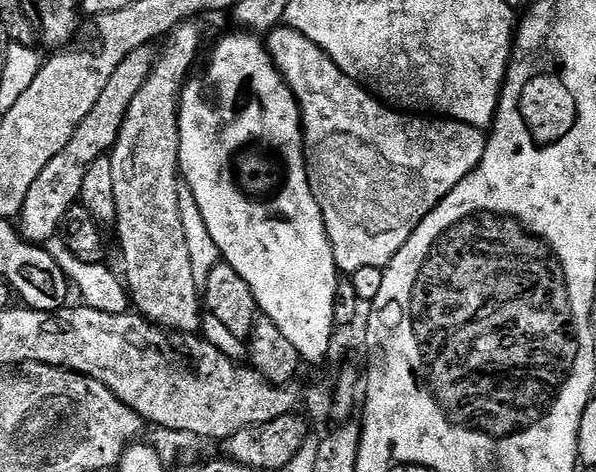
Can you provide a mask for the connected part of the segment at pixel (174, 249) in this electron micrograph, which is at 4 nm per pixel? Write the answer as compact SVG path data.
M194 20L181 22L165 39L166 47L157 55L148 80L144 80L140 92L136 92L124 116L120 136L108 155L116 187L116 229L118 242L122 245L122 266L126 269L124 285L130 295L133 309L163 330L185 332L190 336L197 335L202 329L204 302L200 297L200 283L196 276L192 276L188 240L184 240L184 224L180 220L178 103L182 97L182 88L191 77L190 69L198 58L198 49L202 46L202 30L196 23Z

